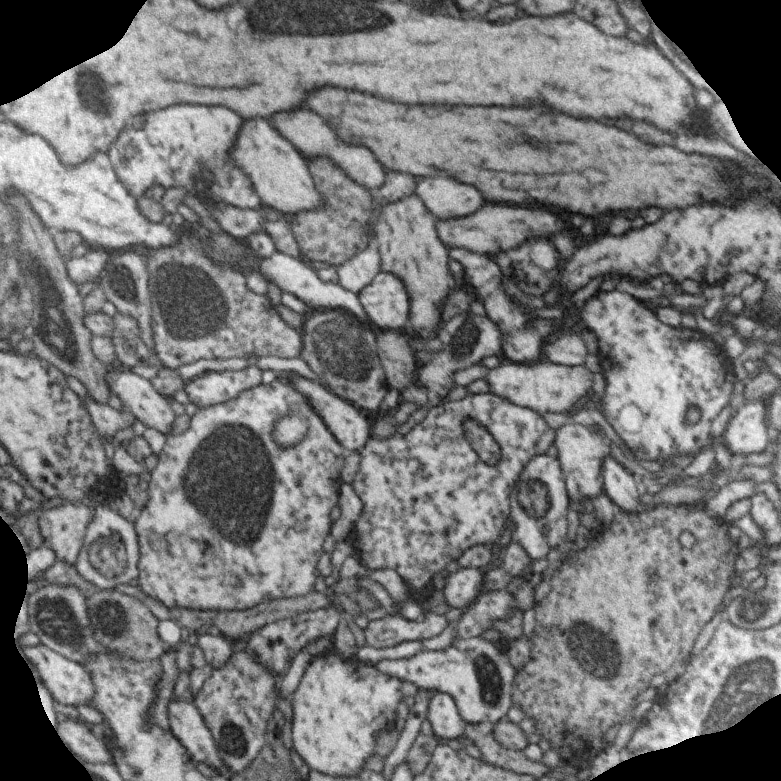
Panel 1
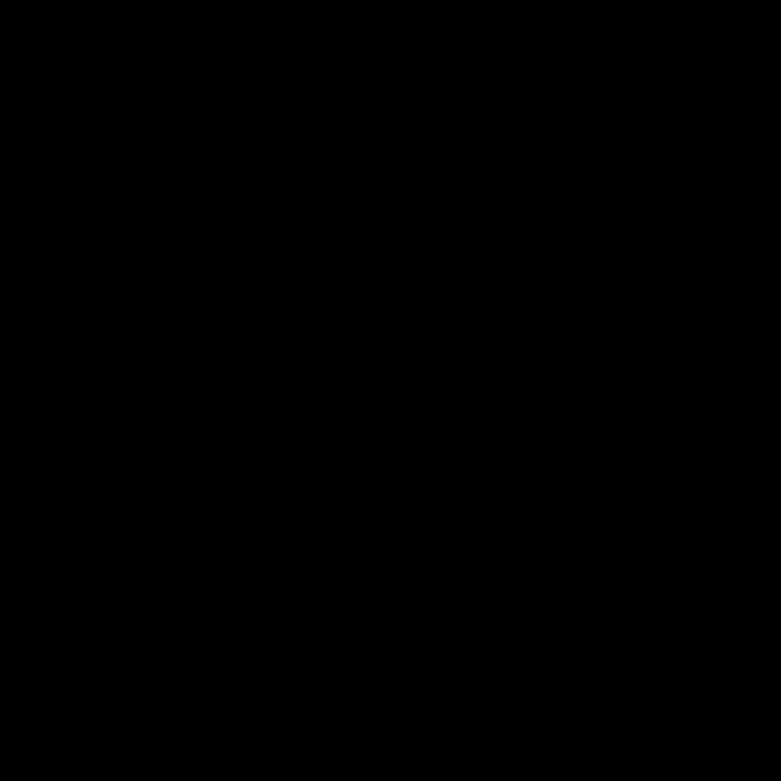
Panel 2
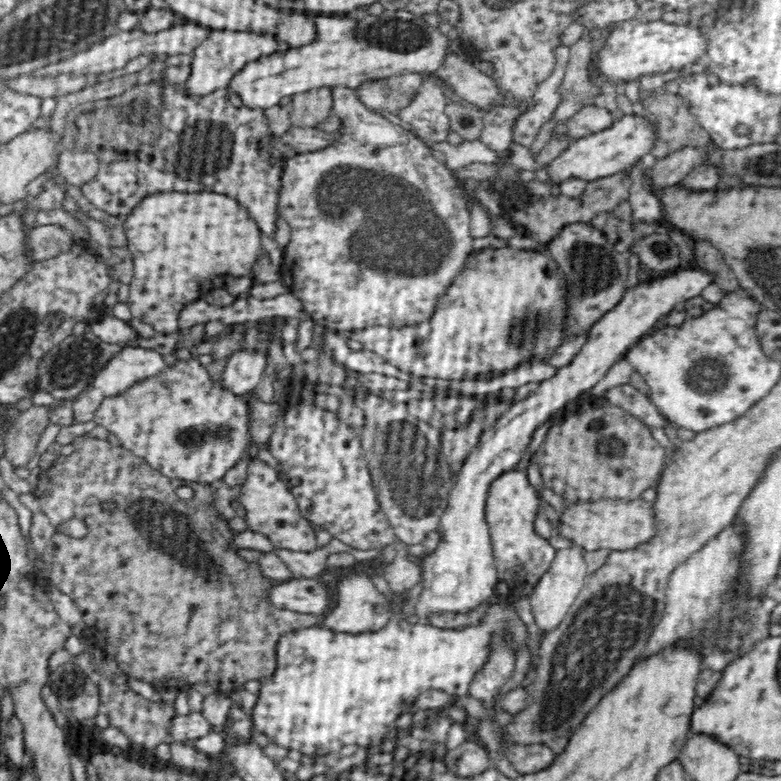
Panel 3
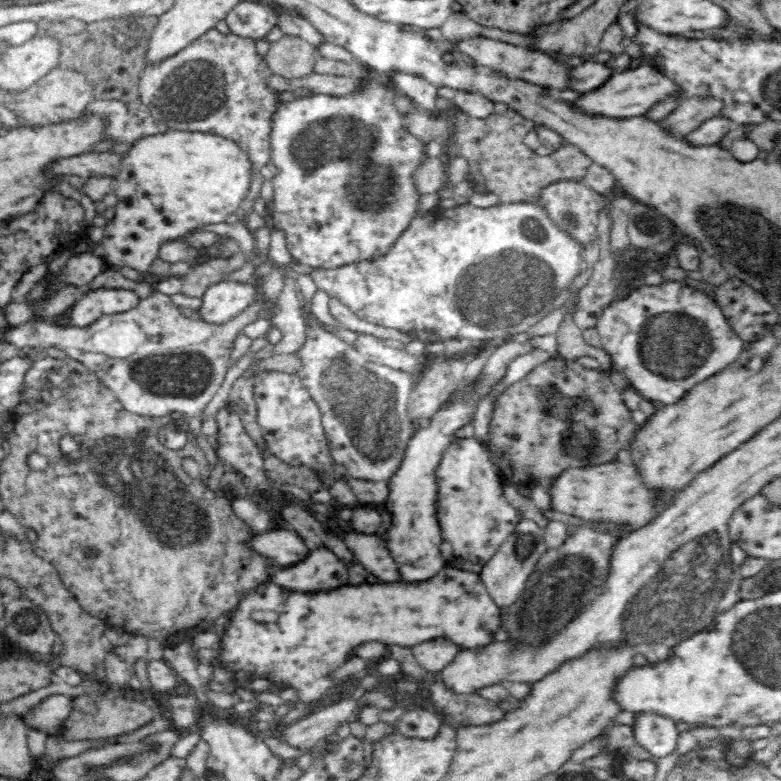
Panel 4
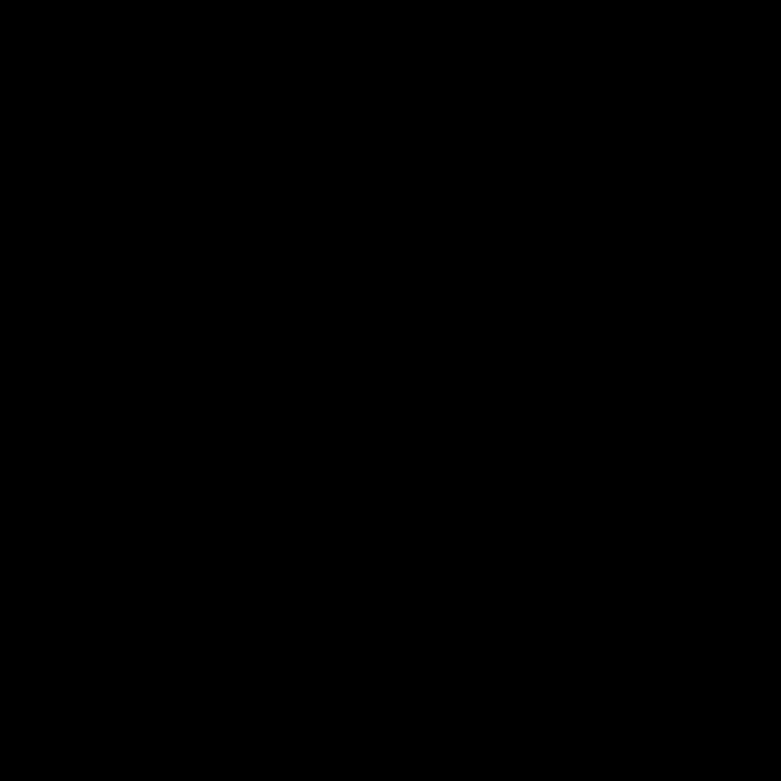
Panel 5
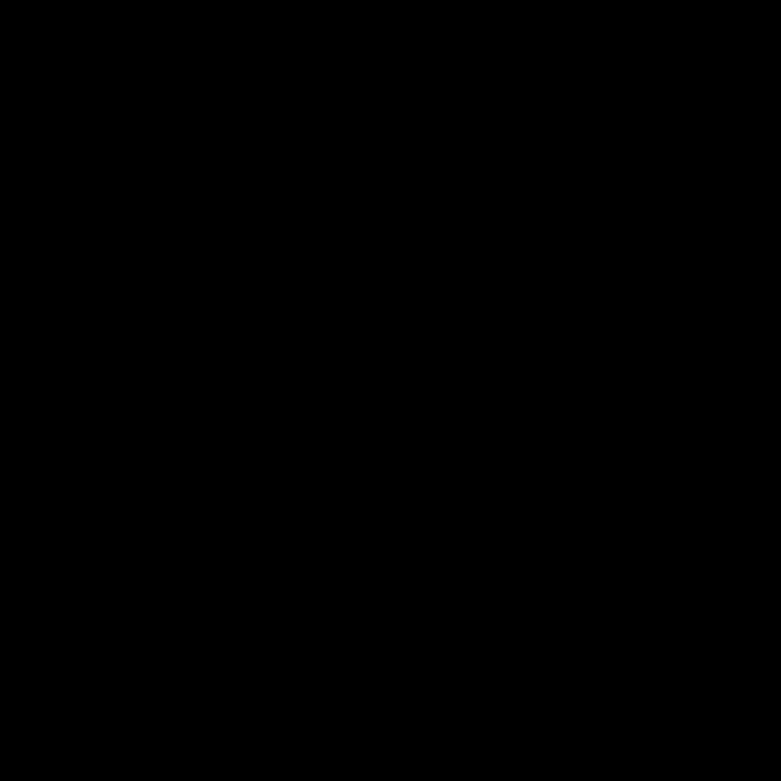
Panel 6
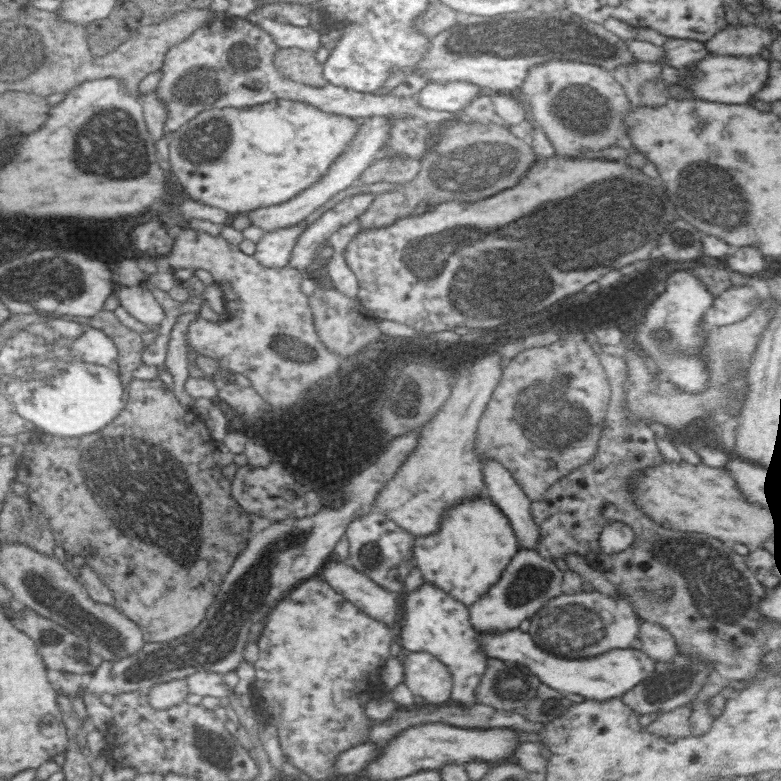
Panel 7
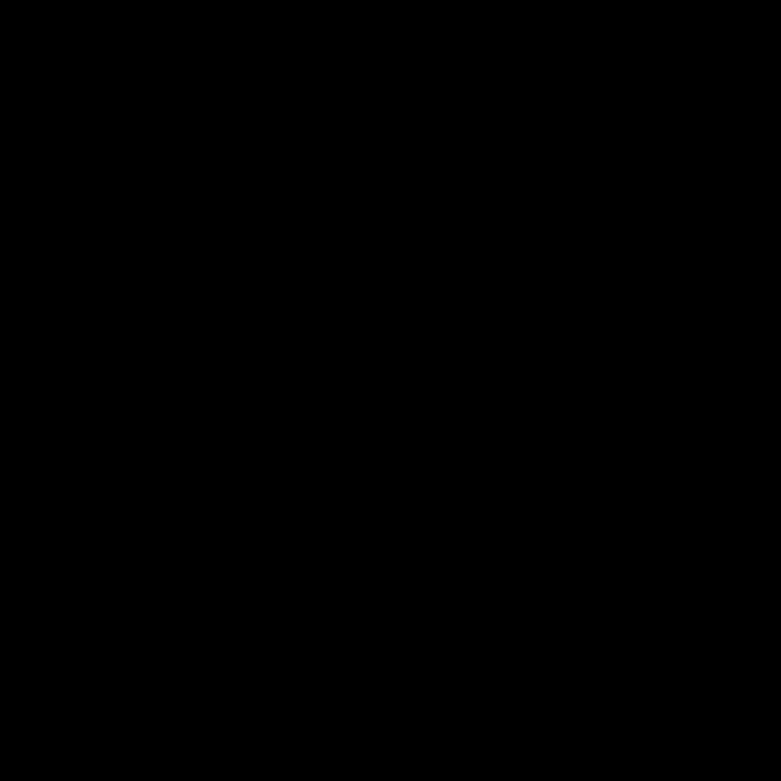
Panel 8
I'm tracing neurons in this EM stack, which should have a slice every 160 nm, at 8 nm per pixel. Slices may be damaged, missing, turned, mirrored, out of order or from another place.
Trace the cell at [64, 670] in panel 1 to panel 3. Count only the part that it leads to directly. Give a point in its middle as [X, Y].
[218, 61]

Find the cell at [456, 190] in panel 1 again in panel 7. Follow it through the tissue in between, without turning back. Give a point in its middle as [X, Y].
[530, 581]

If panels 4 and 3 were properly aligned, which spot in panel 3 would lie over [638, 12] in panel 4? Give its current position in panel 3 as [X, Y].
[649, 43]

